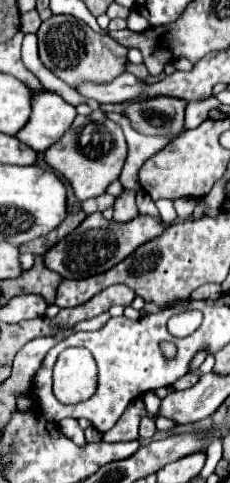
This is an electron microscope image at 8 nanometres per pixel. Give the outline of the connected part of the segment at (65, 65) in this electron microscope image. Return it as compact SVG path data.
M50 16L42 22L36 36L42 64L70 86L78 86L86 80L110 82L114 76L120 76L126 70L128 50L114 38L94 32L86 22L76 20L74 16Z

